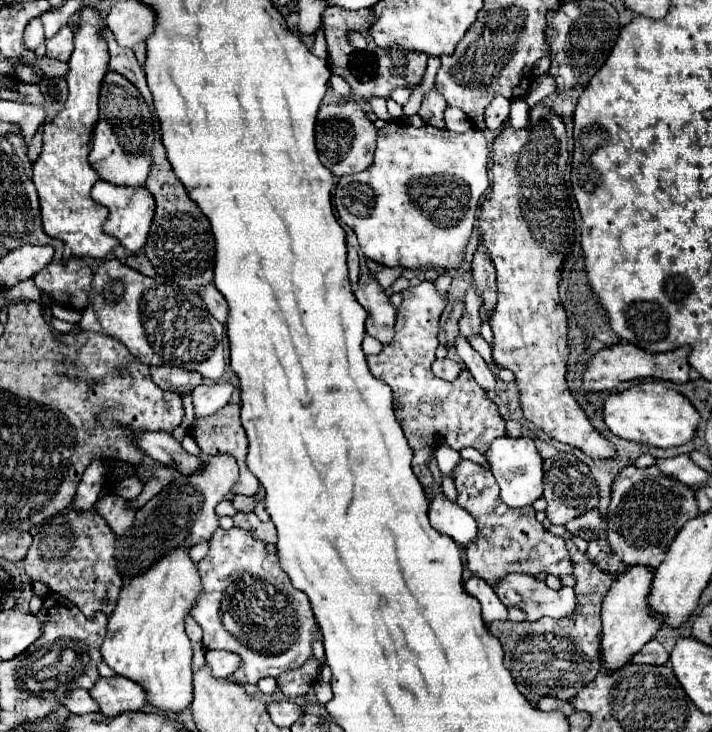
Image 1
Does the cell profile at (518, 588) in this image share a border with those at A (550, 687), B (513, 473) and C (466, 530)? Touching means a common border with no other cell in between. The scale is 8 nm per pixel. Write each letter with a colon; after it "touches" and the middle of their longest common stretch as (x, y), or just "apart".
A: touches (561, 617)
B: apart
C: apart

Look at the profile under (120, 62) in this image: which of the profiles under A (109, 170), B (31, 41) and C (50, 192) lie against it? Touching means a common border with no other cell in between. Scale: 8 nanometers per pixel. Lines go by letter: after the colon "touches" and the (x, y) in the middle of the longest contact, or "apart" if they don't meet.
A: touches (136, 87)
B: apart
C: touches (107, 48)

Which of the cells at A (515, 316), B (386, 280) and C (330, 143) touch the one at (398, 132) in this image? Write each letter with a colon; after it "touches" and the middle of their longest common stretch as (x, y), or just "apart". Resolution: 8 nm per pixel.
A: touches (488, 187)
B: touches (384, 265)
C: touches (369, 165)

